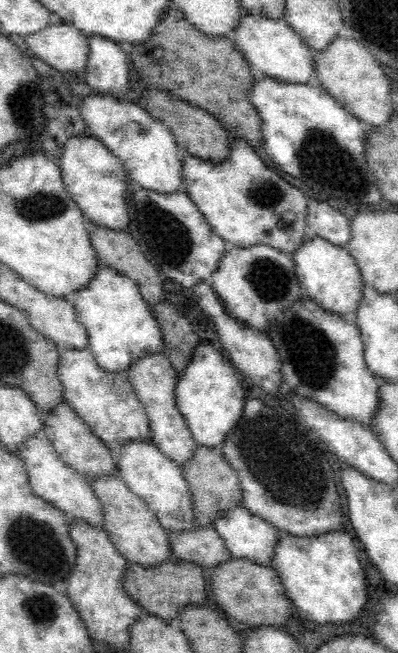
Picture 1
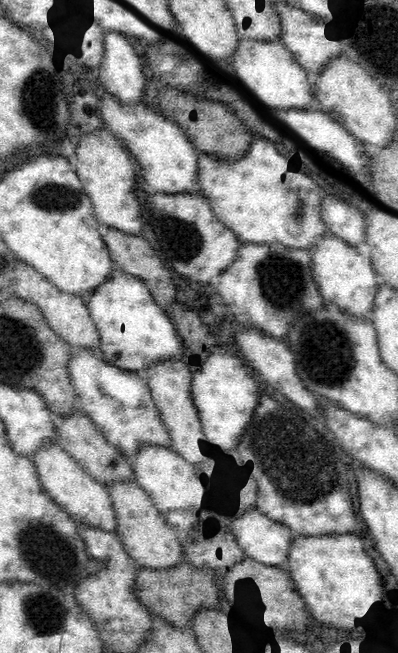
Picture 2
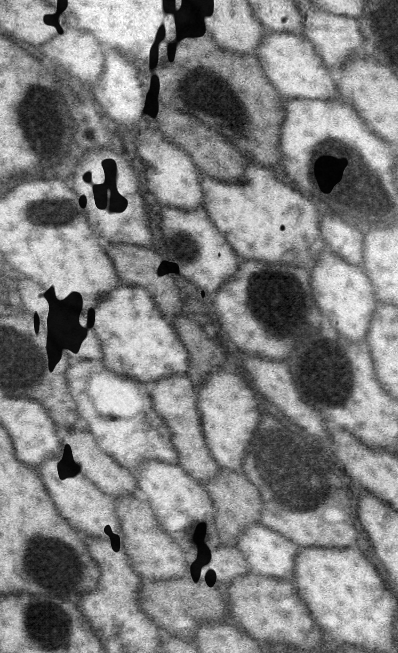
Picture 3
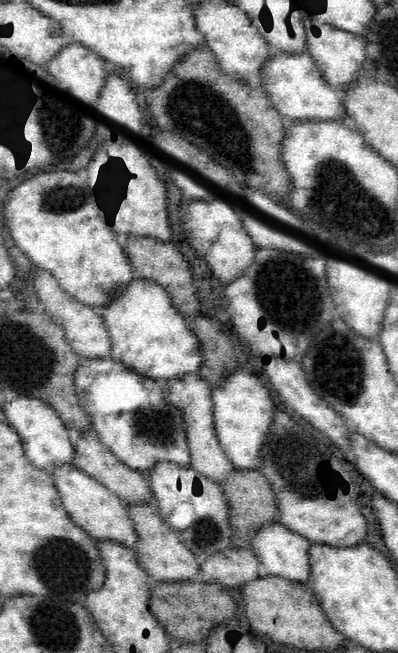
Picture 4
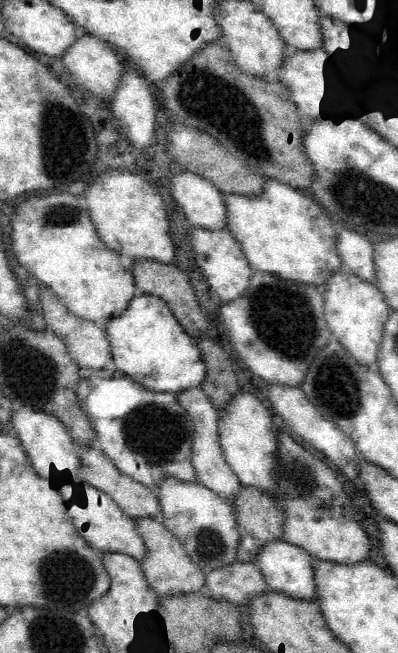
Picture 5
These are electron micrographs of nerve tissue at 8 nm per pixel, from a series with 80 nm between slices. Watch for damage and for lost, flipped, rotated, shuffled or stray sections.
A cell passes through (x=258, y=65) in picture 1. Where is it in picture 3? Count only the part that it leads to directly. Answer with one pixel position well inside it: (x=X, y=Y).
(x=290, y=63)

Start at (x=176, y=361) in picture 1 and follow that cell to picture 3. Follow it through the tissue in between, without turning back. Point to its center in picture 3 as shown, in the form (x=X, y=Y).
(x=202, y=355)

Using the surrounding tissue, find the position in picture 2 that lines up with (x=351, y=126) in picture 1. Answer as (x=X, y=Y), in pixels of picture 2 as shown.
(x=340, y=140)

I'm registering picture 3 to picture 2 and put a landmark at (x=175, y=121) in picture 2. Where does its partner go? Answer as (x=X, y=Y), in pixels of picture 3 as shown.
(x=168, y=129)

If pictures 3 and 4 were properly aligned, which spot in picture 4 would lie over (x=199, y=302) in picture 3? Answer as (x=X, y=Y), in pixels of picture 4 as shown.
(x=205, y=289)

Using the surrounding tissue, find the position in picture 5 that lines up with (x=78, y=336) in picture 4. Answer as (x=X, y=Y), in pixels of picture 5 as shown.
(x=74, y=344)

